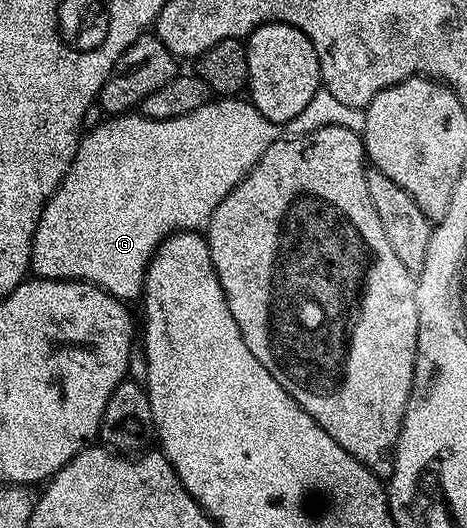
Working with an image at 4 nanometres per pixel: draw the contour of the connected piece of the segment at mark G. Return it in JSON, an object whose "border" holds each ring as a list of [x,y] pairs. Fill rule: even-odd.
{"border":[[[210,99],[206,105],[199,107],[199,111],[191,111],[189,117],[180,117],[179,119],[153,121],[150,117],[140,115],[113,115],[105,119],[109,121],[99,122],[90,133],[88,130],[80,138],[72,167],[67,171],[60,187],[54,191],[49,202],[43,207],[43,215],[35,227],[31,259],[29,260],[32,272],[38,278],[51,281],[89,281],[108,291],[112,297],[117,297],[126,303],[133,303],[136,297],[138,300],[145,288],[145,272],[149,261],[153,258],[153,252],[161,246],[162,241],[171,233],[208,230],[209,220],[215,207],[219,207],[219,203],[223,203],[223,199],[227,199],[229,192],[253,170],[255,163],[259,163],[265,148],[271,143],[282,140],[282,126],[277,125],[274,121],[266,121],[265,116],[253,106],[252,101],[248,99],[237,100],[241,99]]]}

